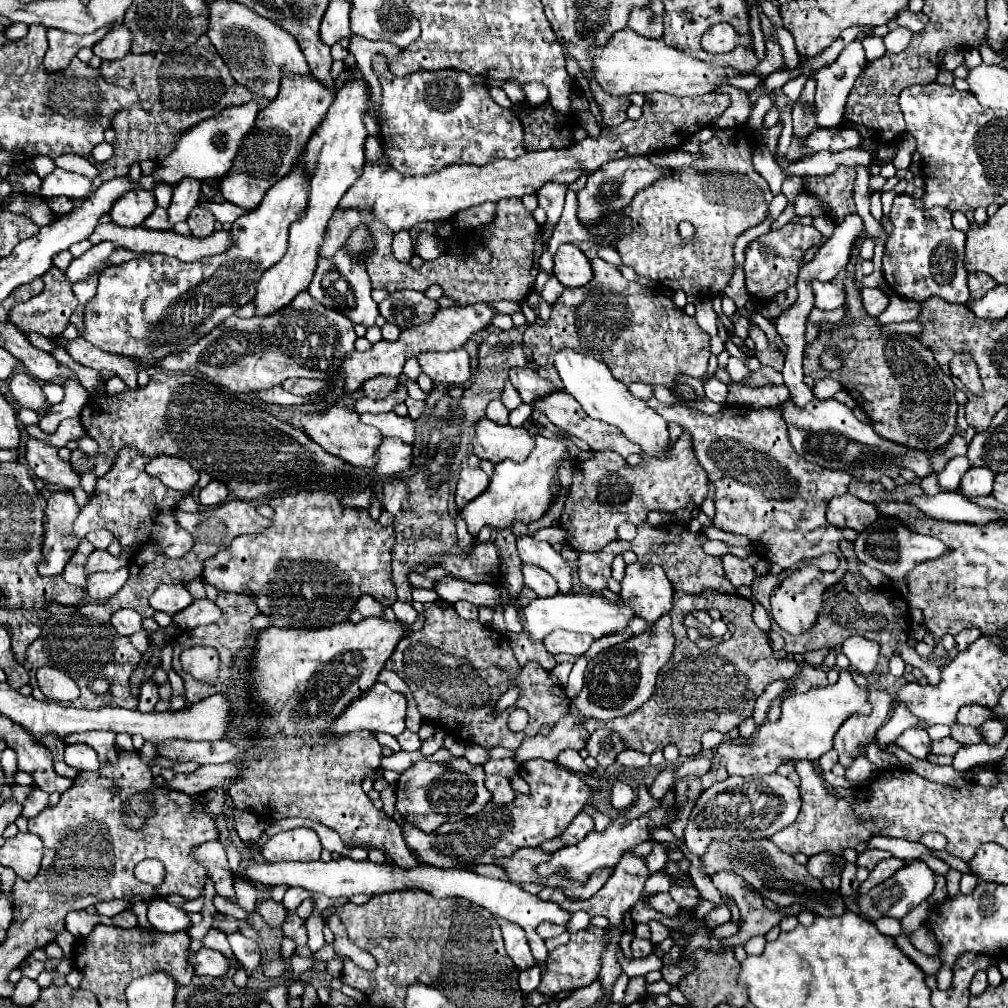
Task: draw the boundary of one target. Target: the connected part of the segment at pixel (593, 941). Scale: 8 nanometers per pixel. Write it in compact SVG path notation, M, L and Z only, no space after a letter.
M579 930L577 934L571 934L569 942L555 948L553 952L547 954L547 960L535 962L541 968L541 984L539 984L539 994L543 996L557 996L563 990L577 990L581 986L587 986L597 980L599 968L601 968L601 950L603 950L605 940L595 936L589 930Z

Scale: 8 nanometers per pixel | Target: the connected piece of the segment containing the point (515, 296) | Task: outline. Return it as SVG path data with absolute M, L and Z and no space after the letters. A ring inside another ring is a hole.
M505 198L503 202L497 202L497 216L491 222L487 230L483 230L479 236L471 234L465 242L459 244L461 258L453 258L449 252L441 254L439 258L425 262L419 270L413 270L411 264L397 262L391 252L391 240L393 234L387 226L375 222L369 214L363 214L359 210L347 210L347 212L335 212L333 218L327 224L325 240L319 248L319 258L333 258L337 250L341 250L351 236L351 232L365 224L371 230L373 248L361 258L361 262L367 268L367 274L371 278L373 288L383 288L389 294L395 290L419 290L425 292L431 284L439 284L445 290L445 296L451 298L457 304L477 304L477 302L497 302L497 300L523 300L533 288L537 278L537 260L543 252L541 242L541 228L533 220L531 212L525 210L519 198ZM477 244L485 246L491 252L489 264L479 264L473 260L473 250Z

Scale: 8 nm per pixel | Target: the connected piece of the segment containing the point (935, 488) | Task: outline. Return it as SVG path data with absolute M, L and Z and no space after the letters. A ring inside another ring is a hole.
M933 473L926 478L922 479L920 482L922 489L929 495L935 495L939 492L944 492L944 490L938 484L937 474Z

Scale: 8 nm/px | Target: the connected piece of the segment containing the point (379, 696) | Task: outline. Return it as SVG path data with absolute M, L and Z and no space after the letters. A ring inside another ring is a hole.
M375 682L375 686L371 686L371 690L367 690L359 698L355 698L343 710L343 714L339 714L335 720L331 720L329 732L349 734L349 732L359 732L359 730L369 730L373 734L387 732L391 736L399 736L405 730L405 706L407 706L407 700L403 694L397 694L397 692L389 690L387 686L383 686L381 682Z

